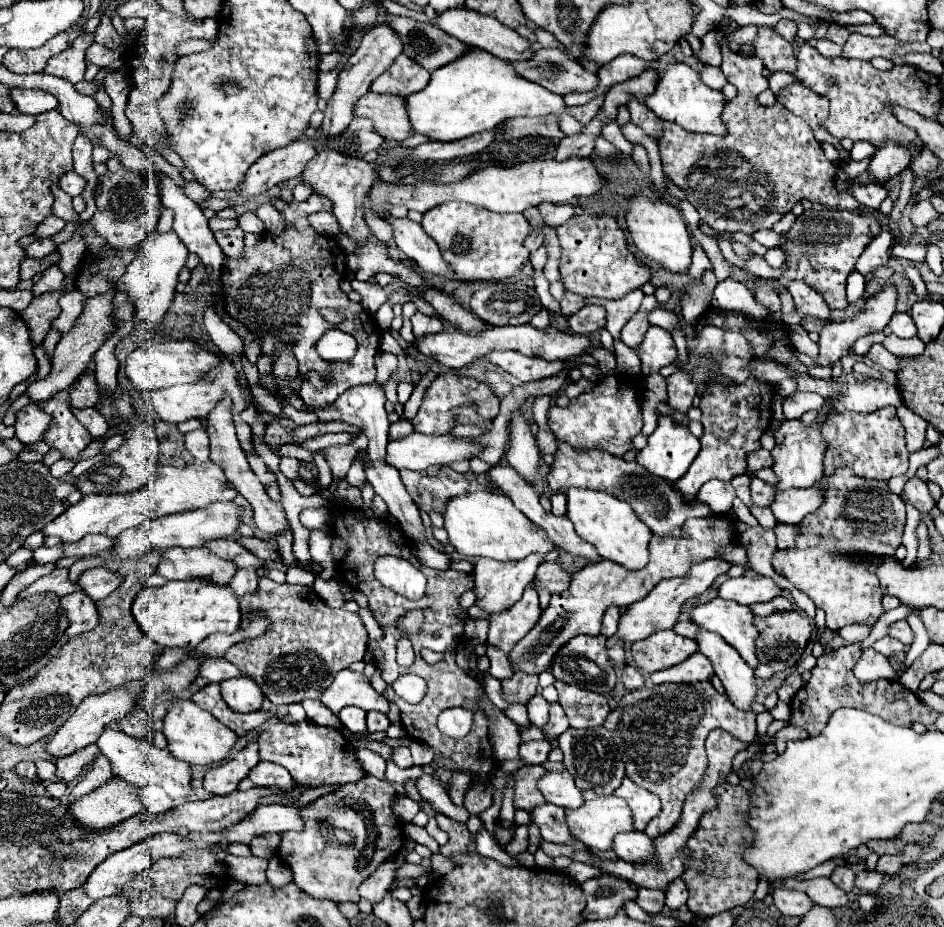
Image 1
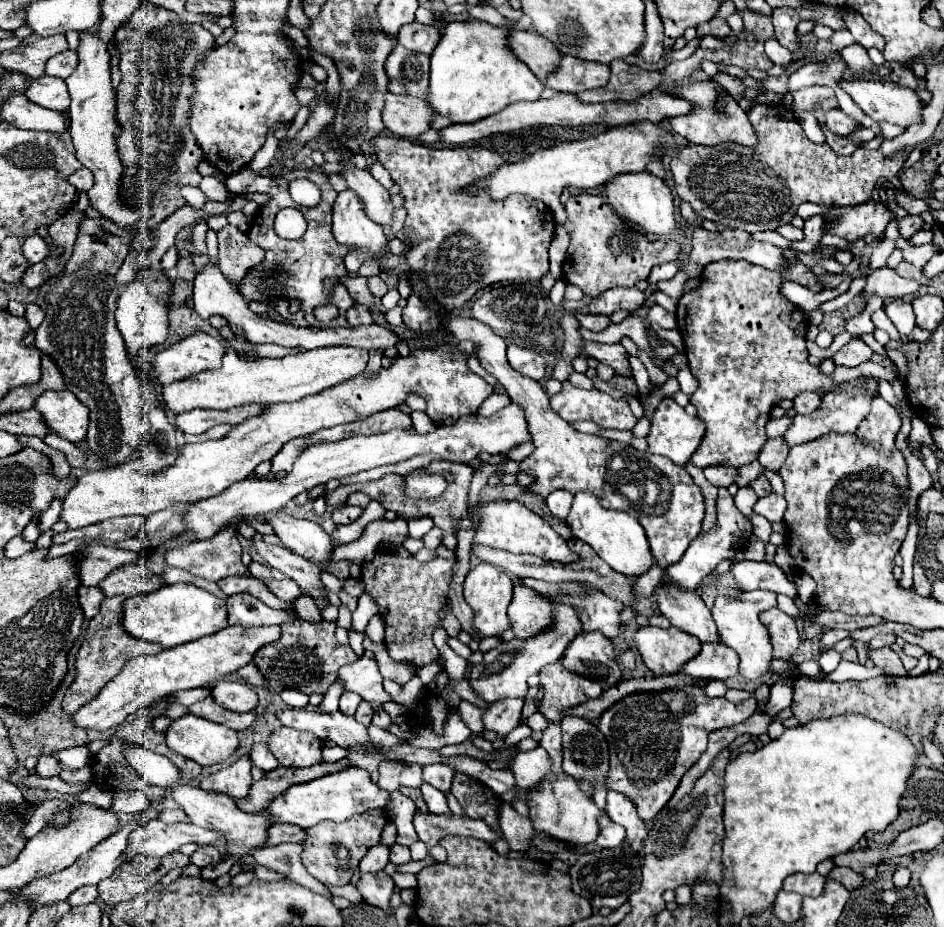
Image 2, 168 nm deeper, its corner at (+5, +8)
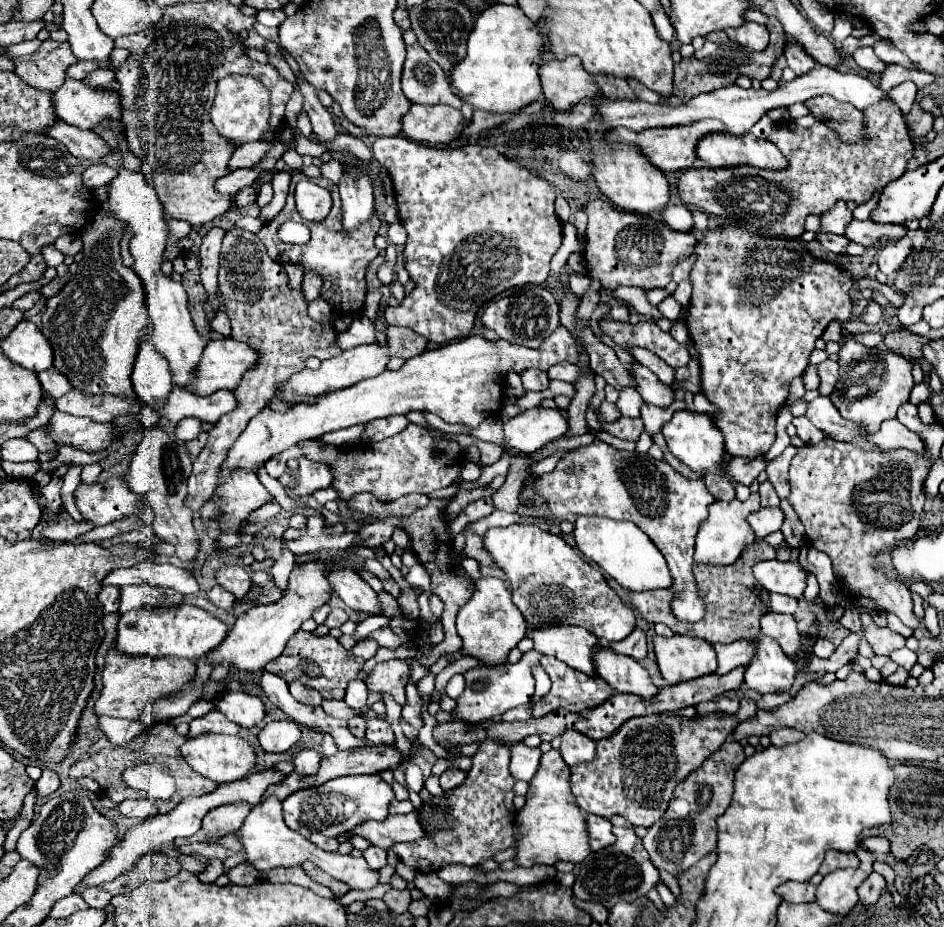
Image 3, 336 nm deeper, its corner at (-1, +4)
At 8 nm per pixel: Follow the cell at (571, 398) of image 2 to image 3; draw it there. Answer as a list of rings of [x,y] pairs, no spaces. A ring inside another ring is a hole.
[[[620,416],[616,422],[600,420],[600,424],[606,432],[610,432],[616,438],[622,438],[622,440],[638,440],[638,436],[644,430],[642,418],[628,418],[628,416]]]

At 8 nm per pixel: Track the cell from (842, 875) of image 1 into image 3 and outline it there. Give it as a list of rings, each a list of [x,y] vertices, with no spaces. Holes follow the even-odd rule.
[[[872,872],[872,874],[860,884],[860,888],[858,888],[860,902],[862,902],[864,906],[872,906],[872,904],[876,904],[876,900],[880,898],[880,892],[882,892],[884,888],[886,888],[886,880],[884,880],[884,876]]]

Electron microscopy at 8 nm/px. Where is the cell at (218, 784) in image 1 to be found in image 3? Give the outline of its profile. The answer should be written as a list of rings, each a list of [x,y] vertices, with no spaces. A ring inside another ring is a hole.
[[[236,802],[236,804],[224,804],[218,808],[212,808],[204,820],[202,820],[202,828],[212,832],[214,836],[224,836],[234,832],[236,828],[240,828],[240,824],[244,822],[244,818],[248,816],[248,812],[252,810],[252,806],[248,802]]]

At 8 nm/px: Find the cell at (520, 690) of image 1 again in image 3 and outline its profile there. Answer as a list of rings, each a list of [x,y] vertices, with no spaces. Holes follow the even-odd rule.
[[[484,740],[472,758],[472,768],[468,770],[464,784],[446,792],[444,798],[434,798],[420,810],[420,820],[430,836],[418,842],[400,842],[392,846],[396,856],[418,872],[434,872],[444,864],[476,866],[506,850],[514,842],[512,828],[516,818],[512,806],[514,780],[508,764],[510,744]]]

